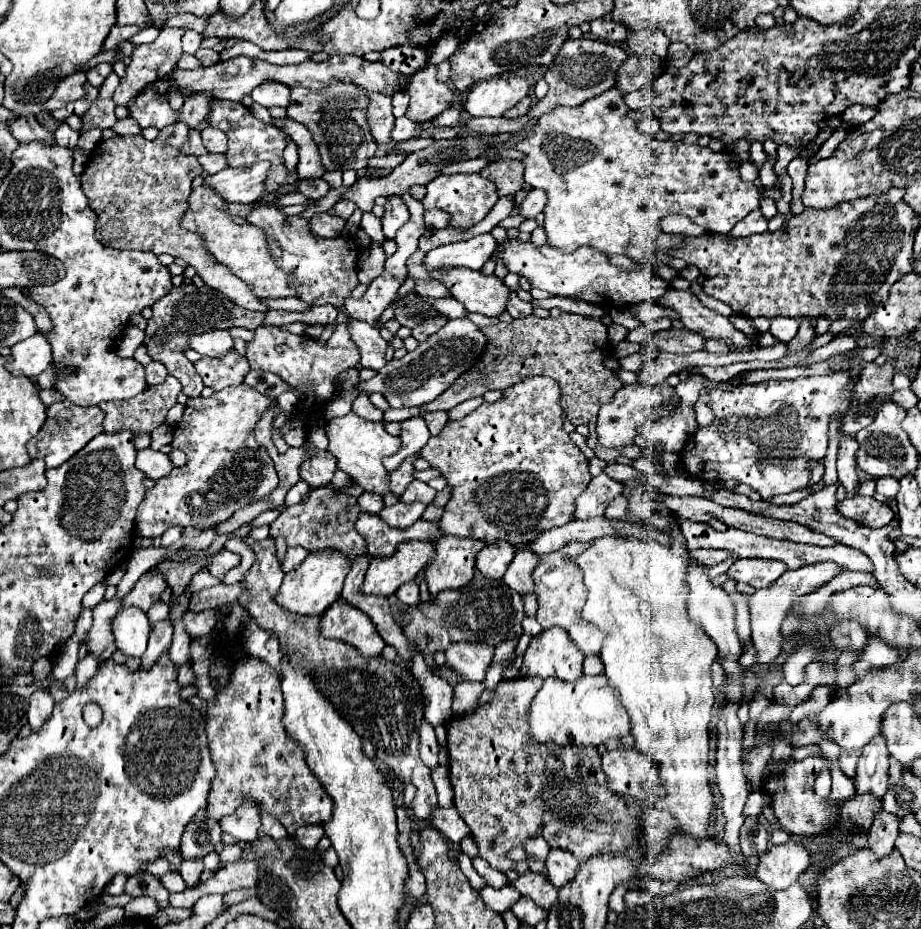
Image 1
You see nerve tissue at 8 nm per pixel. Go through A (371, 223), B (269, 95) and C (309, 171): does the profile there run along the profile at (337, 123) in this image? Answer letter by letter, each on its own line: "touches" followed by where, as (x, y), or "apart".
A: apart
B: touches (289, 97)
C: touches (311, 137)

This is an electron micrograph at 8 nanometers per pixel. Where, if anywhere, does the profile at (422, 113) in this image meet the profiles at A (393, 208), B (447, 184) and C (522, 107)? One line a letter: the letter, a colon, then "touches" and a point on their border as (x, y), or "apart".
A: apart
B: apart
C: apart

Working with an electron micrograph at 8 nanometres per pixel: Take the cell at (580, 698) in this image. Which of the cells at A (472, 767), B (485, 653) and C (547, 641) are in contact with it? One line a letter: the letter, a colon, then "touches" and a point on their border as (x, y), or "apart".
A: touches (551, 744)
B: apart
C: touches (562, 679)

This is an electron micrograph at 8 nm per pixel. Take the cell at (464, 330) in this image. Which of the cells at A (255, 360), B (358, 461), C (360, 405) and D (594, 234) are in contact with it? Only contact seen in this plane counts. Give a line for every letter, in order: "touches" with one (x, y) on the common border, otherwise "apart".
A: touches (329, 401)
B: touches (339, 416)
C: touches (357, 396)
D: apart

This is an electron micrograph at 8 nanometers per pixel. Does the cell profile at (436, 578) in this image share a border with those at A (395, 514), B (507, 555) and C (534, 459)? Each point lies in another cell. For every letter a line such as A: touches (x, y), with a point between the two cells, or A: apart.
A: apart
B: touches (475, 557)
C: touches (466, 537)

